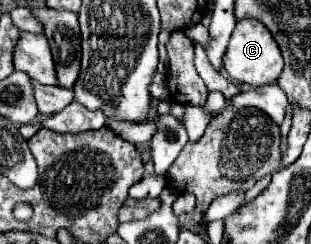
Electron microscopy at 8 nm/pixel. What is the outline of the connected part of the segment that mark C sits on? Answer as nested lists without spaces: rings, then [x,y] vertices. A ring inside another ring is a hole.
[[[247,18],[247,20],[239,20],[231,34],[227,52],[223,56],[223,68],[235,82],[251,84],[251,86],[265,86],[265,84],[277,82],[283,70],[283,56],[271,32],[267,30],[267,26],[255,18]]]

